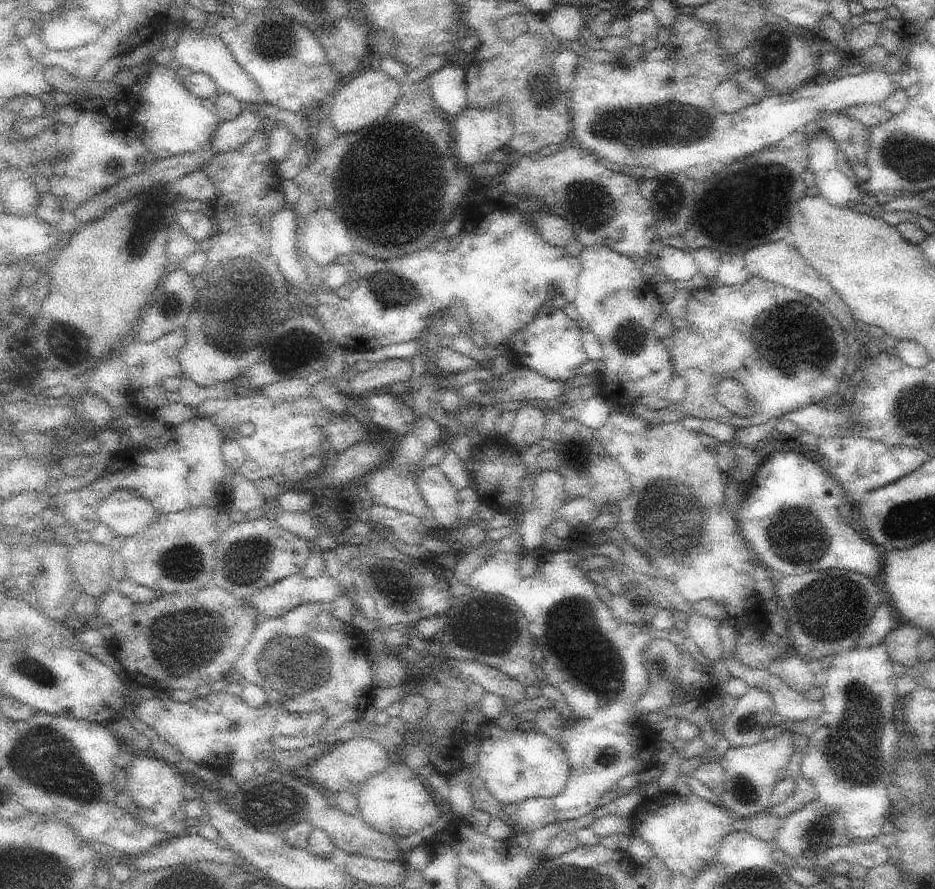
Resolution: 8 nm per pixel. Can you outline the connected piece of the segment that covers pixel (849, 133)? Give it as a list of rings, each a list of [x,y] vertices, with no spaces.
[[[833,111],[828,118],[819,122],[823,123],[826,134],[830,134],[838,143],[863,188],[871,175],[867,163],[870,129],[839,111]]]

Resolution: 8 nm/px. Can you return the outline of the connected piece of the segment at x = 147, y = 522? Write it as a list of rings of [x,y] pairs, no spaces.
[[[120,489],[106,497],[97,508],[97,515],[102,523],[115,530],[120,537],[133,537],[151,528],[159,517],[159,512],[152,503],[134,489]]]

